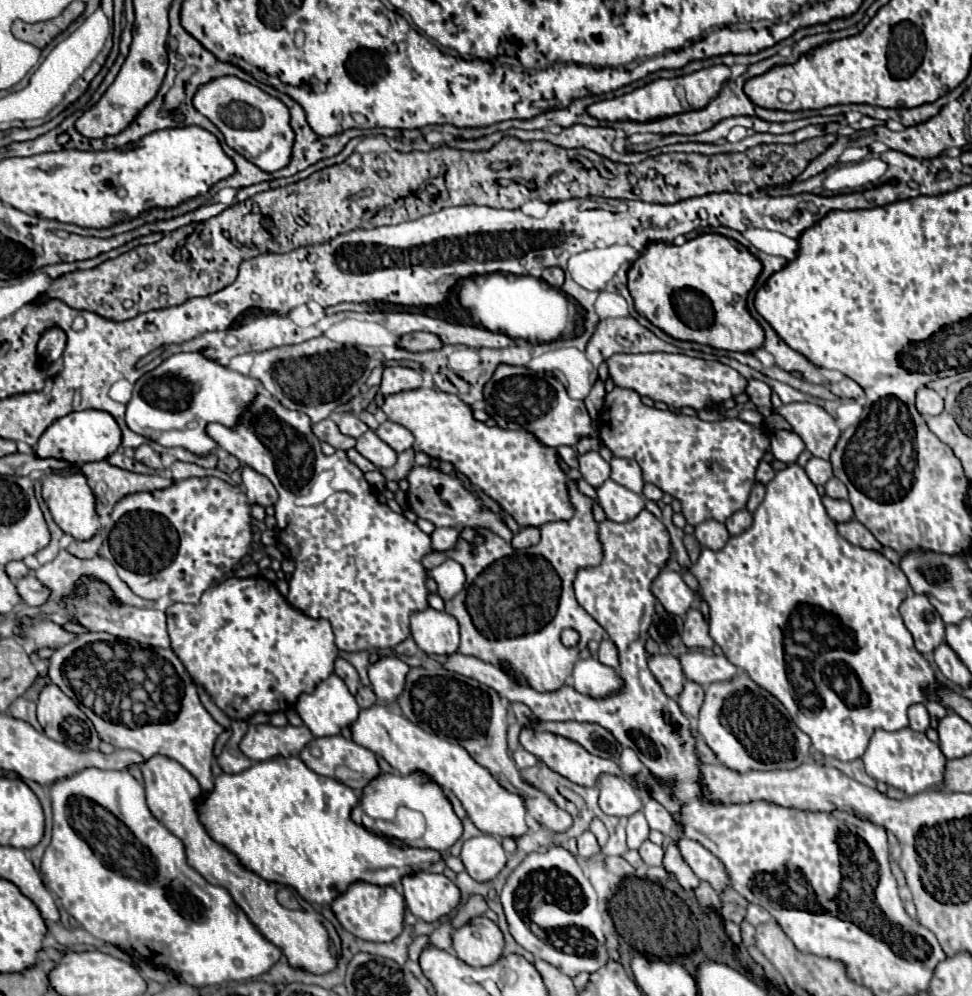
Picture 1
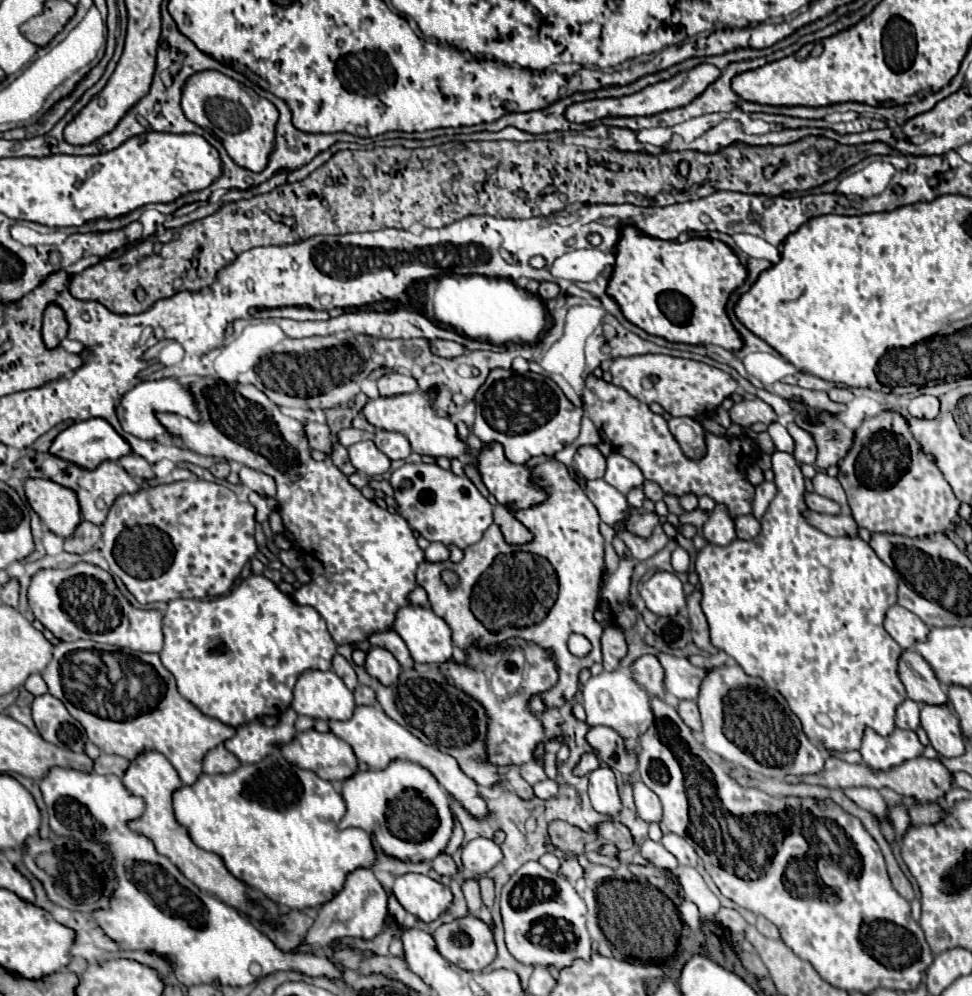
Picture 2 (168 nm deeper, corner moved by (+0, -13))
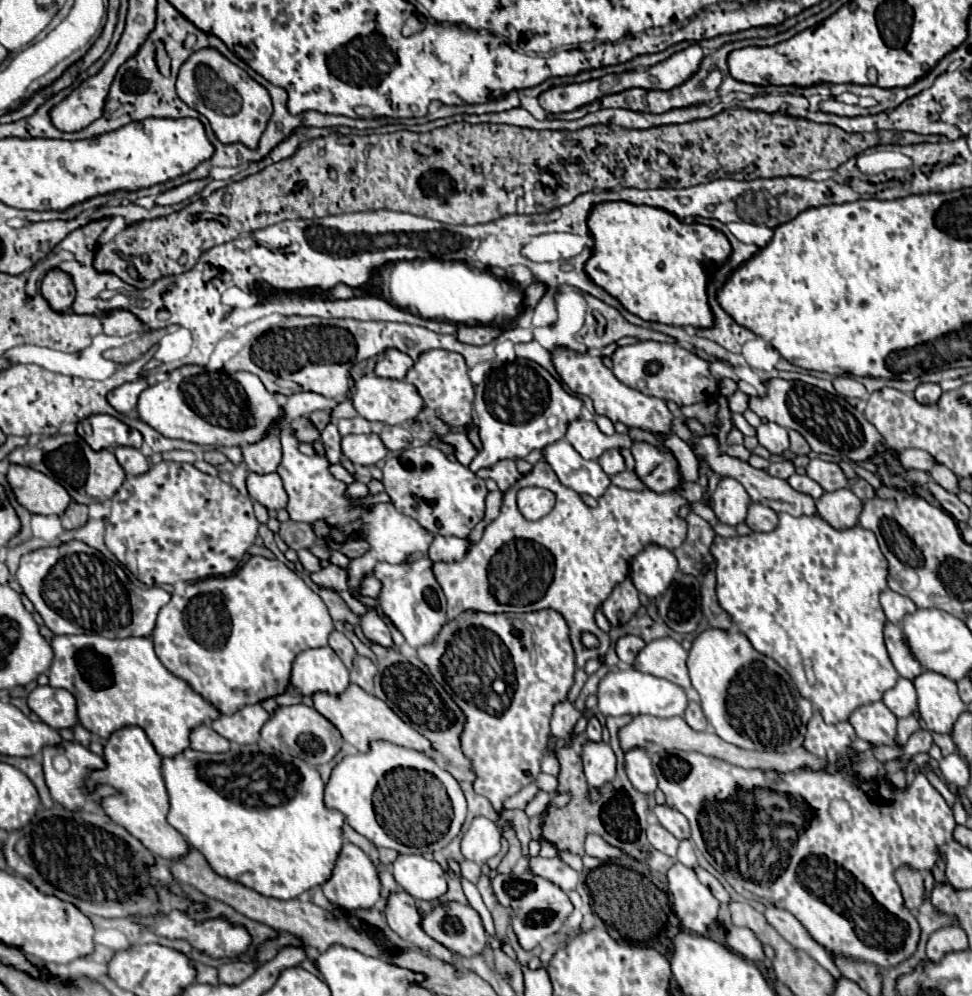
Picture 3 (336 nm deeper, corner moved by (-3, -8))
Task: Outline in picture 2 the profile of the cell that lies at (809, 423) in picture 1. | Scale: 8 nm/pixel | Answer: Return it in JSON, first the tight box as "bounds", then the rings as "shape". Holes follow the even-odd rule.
{"bounds":[788,422,818,464],"shape":[[[790,422],[788,426],[788,432],[790,436],[794,438],[794,458],[800,462],[800,464],[814,464],[816,462],[816,454],[818,454],[818,448],[816,448],[816,442],[812,438],[812,434],[800,426],[796,426],[794,422]]]}

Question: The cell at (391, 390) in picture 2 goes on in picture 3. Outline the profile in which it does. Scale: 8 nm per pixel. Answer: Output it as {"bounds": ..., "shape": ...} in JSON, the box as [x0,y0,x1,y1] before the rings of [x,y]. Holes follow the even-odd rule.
{"bounds":[375,349,413,379],"shape":[[[387,349],[377,357],[377,365],[375,365],[375,373],[379,377],[389,377],[389,379],[403,379],[405,371],[409,371],[409,367],[413,365],[413,359],[399,351],[399,349]]]}

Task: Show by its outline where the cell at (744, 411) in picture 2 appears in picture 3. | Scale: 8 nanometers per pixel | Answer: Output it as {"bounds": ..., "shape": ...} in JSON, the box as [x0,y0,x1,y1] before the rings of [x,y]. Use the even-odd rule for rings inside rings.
{"bounds":[729,391,749,413],"shape":[[[735,391],[735,393],[729,397],[729,409],[731,409],[733,413],[743,413],[743,411],[749,407],[747,401],[749,401],[749,397],[745,397],[745,393]]]}

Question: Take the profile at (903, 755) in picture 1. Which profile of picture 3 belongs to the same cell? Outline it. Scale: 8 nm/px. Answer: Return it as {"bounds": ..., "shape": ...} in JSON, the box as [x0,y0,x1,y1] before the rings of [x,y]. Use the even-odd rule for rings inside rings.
{"bounds":[849,701,897,747],"shape":[[[881,701],[855,709],[849,715],[849,723],[853,725],[859,739],[867,739],[875,747],[893,745],[897,735],[897,717]]]}

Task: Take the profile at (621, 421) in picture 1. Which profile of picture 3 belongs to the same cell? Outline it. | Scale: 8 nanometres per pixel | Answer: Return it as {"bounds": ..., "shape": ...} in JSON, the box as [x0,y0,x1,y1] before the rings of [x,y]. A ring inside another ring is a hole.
{"bounds":[551,347,671,433],"shape":[[[555,347],[551,353],[551,361],[553,367],[557,369],[561,381],[577,395],[587,395],[591,397],[593,405],[595,405],[595,413],[597,415],[605,415],[609,417],[613,423],[621,421],[627,427],[639,427],[645,431],[659,431],[659,433],[671,433],[669,427],[665,427],[665,415],[671,415],[671,411],[667,409],[663,399],[657,397],[649,397],[643,395],[637,389],[631,389],[627,385],[623,385],[611,369],[607,369],[601,361],[601,357],[589,355],[589,353],[581,353],[581,351],[573,351],[569,347]]]}

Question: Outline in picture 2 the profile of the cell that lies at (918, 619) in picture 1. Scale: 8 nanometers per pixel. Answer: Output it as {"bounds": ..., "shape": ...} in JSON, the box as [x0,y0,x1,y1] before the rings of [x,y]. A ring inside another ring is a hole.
{"bounds":[886,604,930,650],"shape":[[[894,604],[886,612],[886,632],[900,644],[902,650],[914,650],[918,642],[926,642],[930,628],[918,620],[910,610]]]}

